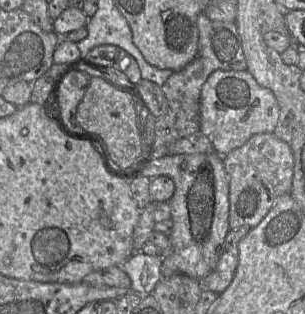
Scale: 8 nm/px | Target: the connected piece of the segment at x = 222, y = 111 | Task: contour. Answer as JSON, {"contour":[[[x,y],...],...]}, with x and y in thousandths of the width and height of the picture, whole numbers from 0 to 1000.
{"contour":[[[810,223],[695,229],[662,274],[656,350],[656,417],[685,443],[702,481],[721,497],[741,497],[793,468],[839,427],[895,424],[918,363],[895,293],[852,274]]]}

